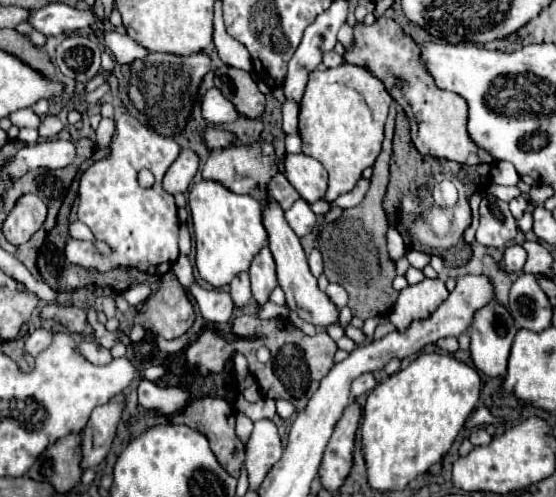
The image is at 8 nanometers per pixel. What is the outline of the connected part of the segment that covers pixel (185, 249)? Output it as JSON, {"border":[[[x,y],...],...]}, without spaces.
{"border":[[[186,224],[180,225],[179,251],[180,254],[183,254],[185,256],[189,256],[189,252],[191,252],[191,233]]]}

